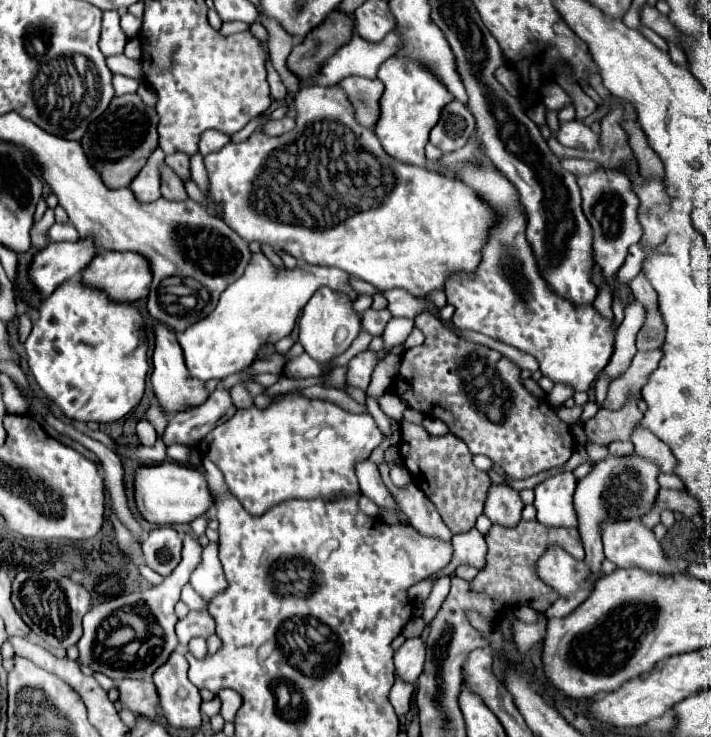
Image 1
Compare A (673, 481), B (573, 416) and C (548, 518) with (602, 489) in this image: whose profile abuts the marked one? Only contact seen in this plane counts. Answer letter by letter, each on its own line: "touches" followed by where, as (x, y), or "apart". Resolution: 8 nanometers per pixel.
A: touches (658, 481)
B: apart
C: touches (572, 503)

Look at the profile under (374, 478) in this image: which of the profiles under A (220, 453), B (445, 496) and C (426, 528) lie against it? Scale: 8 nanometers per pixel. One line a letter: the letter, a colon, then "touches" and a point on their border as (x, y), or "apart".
A: touches (356, 475)
B: apart
C: touches (395, 501)

